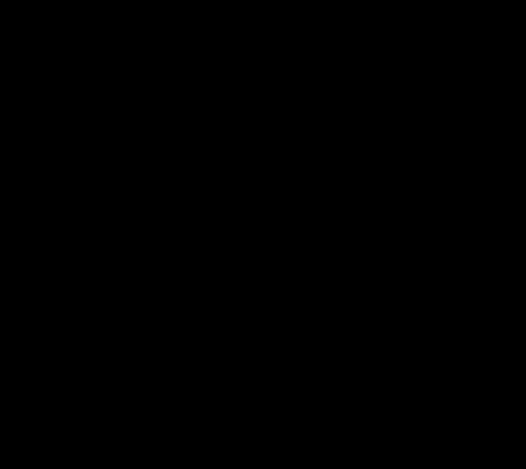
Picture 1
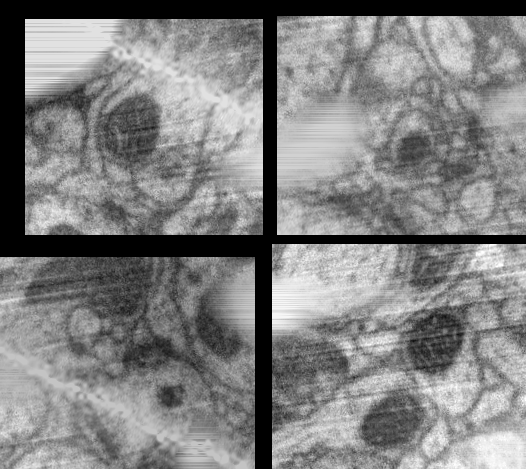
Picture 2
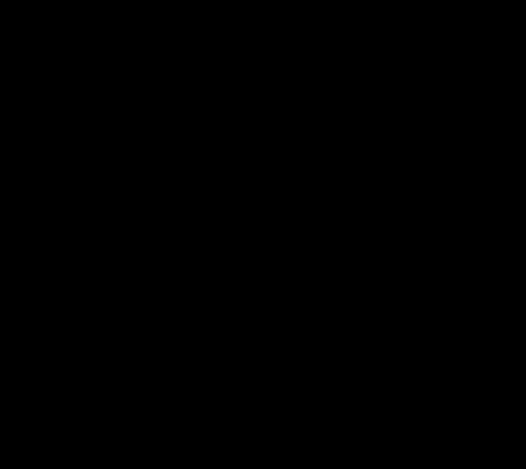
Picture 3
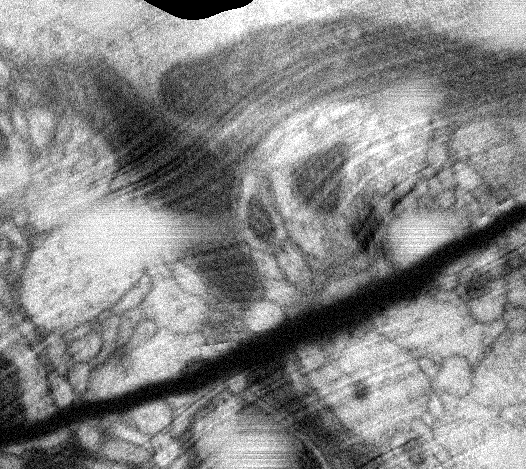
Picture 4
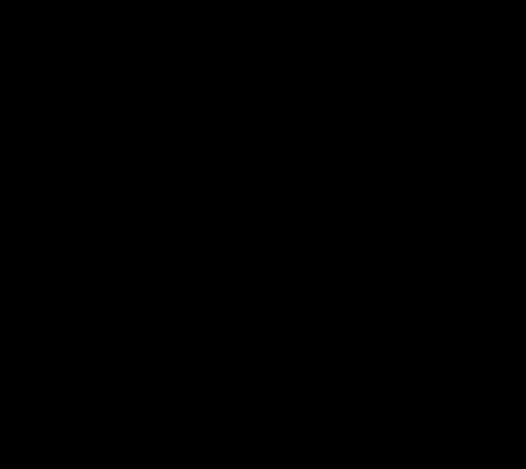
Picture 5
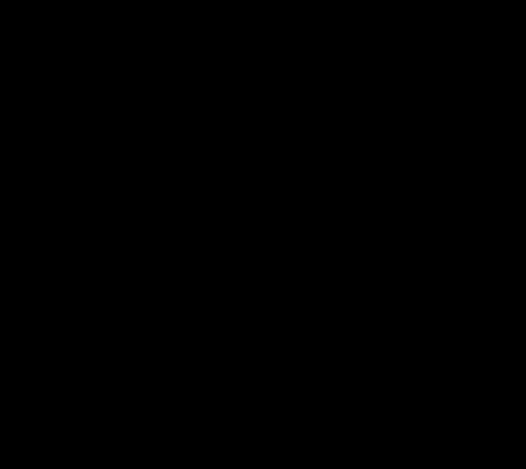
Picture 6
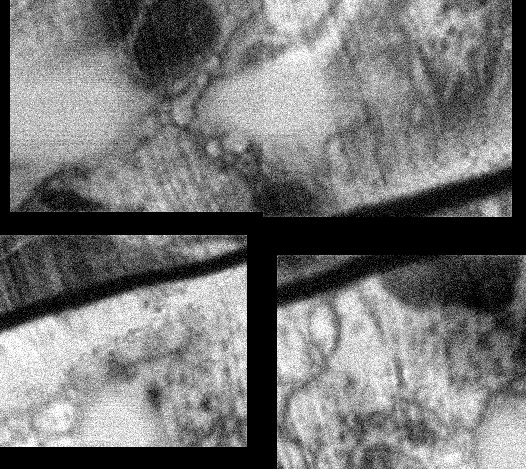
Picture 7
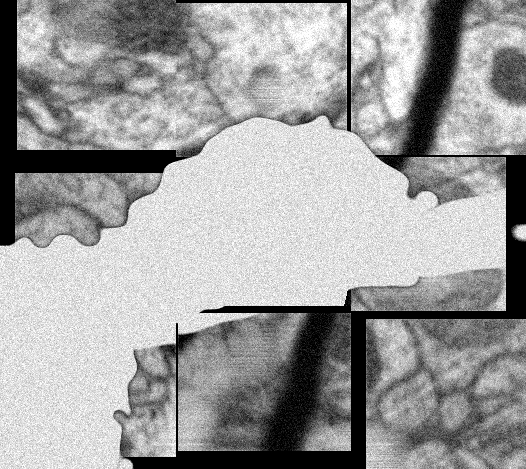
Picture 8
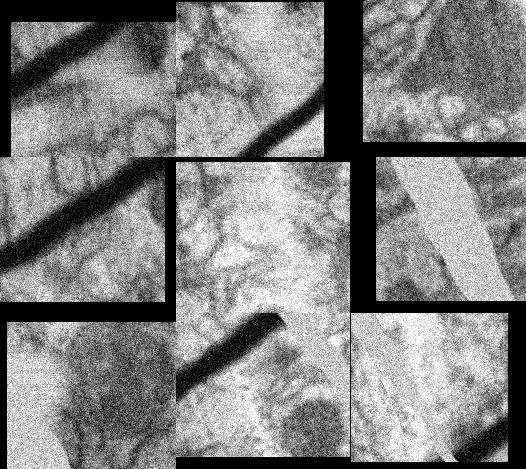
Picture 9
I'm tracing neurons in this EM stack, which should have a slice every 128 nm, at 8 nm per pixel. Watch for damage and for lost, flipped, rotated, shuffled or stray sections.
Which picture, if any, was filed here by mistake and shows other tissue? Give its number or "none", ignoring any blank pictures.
7

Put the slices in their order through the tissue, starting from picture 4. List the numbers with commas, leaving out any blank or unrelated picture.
4, 2, 9, 8

